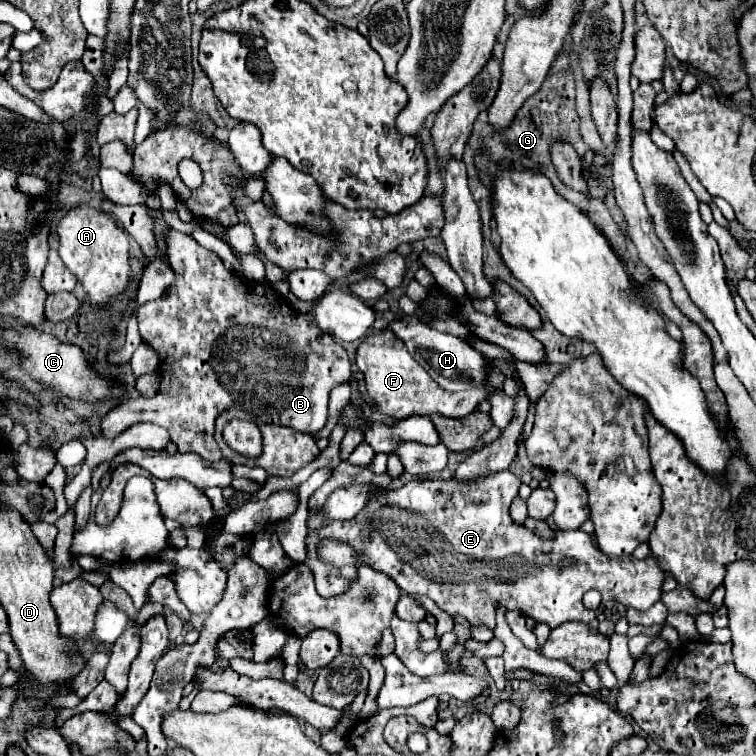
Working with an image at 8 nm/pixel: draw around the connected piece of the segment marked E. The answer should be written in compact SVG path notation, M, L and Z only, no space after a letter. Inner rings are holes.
M505 470L505 472L499 472L499 474L491 474L491 476L479 478L479 480L475 480L475 482L459 482L459 480L455 480L455 478L453 478L453 480L411 480L411 482L407 482L407 484L395 488L395 490L385 490L385 492L375 494L375 498L373 498L353 520L349 520L349 522L331 522L331 524L325 526L323 530L313 532L313 534L307 536L307 560L305 560L305 564L307 564L307 566L313 570L313 574L315 574L317 592L319 592L321 596L327 596L327 598L345 592L347 586L349 586L349 582L355 578L357 566L359 566L359 564L367 564L367 566L371 566L371 568L375 568L375 570L379 570L379 572L389 574L389 576L397 582L397 586L399 586L403 592L427 596L427 598L431 598L443 612L447 612L447 614L459 614L459 616L463 616L465 620L469 620L471 624L475 624L475 626L485 624L485 626L491 628L491 630L495 630L495 610L497 610L499 606L503 606L505 610L519 610L519 612L523 612L525 616L531 616L535 622L545 622L545 624L549 624L551 628L557 628L557 626L561 626L563 622L571 622L571 620L590 622L596 618L596 614L601 614L604 611L603 608L605 608L605 604L610 600L615 600L619 602L619 604L627 606L627 608L647 610L649 606L653 606L653 604L661 598L661 592L663 592L661 586L663 586L663 580L665 580L665 570L657 564L657 560L655 560L653 554L649 554L645 560L637 560L637 558L633 558L633 556L627 556L627 558L607 558L607 554L603 554L603 550L599 550L599 546L595 544L595 536L593 536L593 534L587 534L587 532L583 532L583 530L575 530L575 532L561 532L561 530L555 530L555 538L541 538L539 534L535 534L533 530L525 528L523 524L515 524L515 522L511 520L511 516L509 516L509 508L511 508L513 498L515 498L517 492L519 492L519 486L521 486L521 478L515 476L513 472ZM327 538L329 538L329 540L343 542L343 544L349 544L349 546L361 556L361 560L359 560L357 564L347 566L347 568L333 568L333 566L327 566L327 564L319 562L319 556L317 556L315 546L317 546L319 540L327 540ZM593 588L601 592L602 601L600 603L601 605L599 605L596 610L591 611L583 606L581 598L583 598L583 594L585 594L587 590L593 590Z

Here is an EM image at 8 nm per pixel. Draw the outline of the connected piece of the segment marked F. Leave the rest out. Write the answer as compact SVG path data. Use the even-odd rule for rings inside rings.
M389 330L367 334L357 348L355 364L365 374L367 392L369 392L373 404L379 408L381 414L385 414L387 418L393 418L393 420L403 420L403 418L415 416L415 414L419 414L419 416L441 414L441 416L449 416L449 418L463 418L463 416L475 412L475 408L483 400L487 400L493 392L503 392L503 382L507 378L501 370L497 370L487 360L485 362L487 382L483 386L473 386L471 390L457 392L457 394L447 392L427 374L427 370L423 370L423 366L419 366L419 362L415 362L411 358L411 354L403 346L403 342L397 336L393 336Z

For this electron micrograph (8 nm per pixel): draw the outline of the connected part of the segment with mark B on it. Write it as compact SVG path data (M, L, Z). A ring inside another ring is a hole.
M167 230L165 238L167 256L177 274L177 282L169 286L163 298L135 310L143 342L159 354L161 386L153 398L131 398L111 410L101 422L103 436L115 438L135 422L153 422L169 430L171 442L177 444L179 452L197 452L205 460L217 460L217 454L205 454L205 446L215 446L215 420L227 408L239 408L263 422L275 422L299 432L315 434L321 430L328 418L330 391L351 376L345 348L335 342L333 336L323 334L307 314L291 308L271 286L231 274L221 258L197 244L193 236Z

